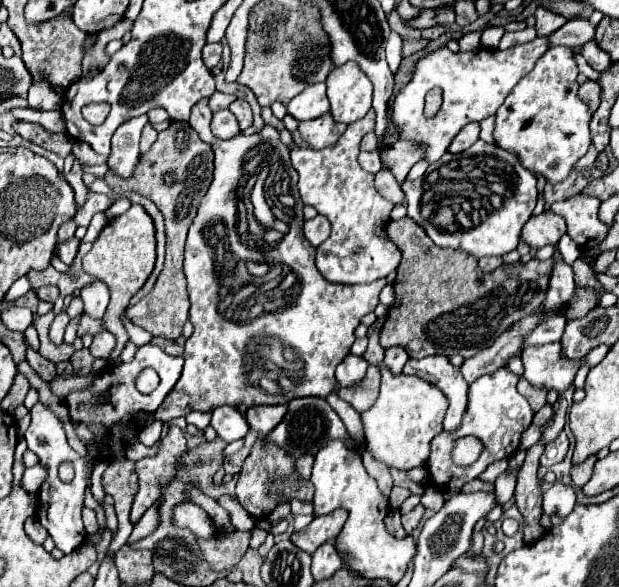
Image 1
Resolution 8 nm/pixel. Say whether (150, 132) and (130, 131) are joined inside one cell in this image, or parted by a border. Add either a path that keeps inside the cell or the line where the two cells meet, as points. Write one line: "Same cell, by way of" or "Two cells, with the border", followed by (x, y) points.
Two cells, with the border (141, 156), (139, 152), (141, 134), (144, 130), (144, 127), (149, 122)

